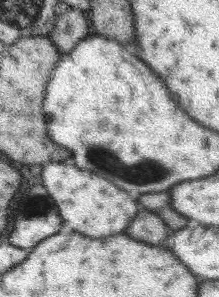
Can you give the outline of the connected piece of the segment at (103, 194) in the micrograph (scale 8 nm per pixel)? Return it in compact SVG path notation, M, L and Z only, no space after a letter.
M72 158L48 164L42 172L42 182L56 202L64 227L86 236L100 238L124 232L124 228L132 222L140 209L137 198L110 184L102 176L74 166Z

